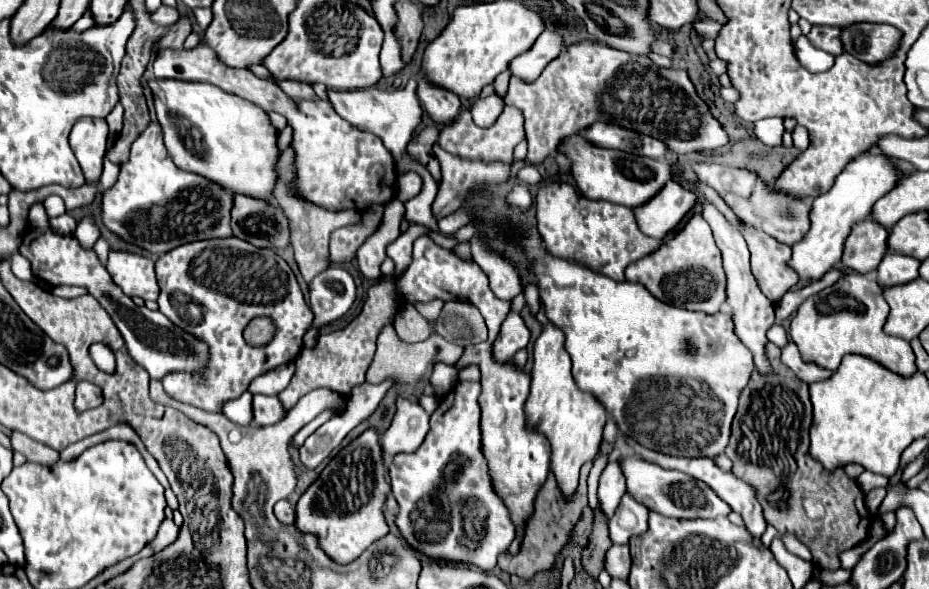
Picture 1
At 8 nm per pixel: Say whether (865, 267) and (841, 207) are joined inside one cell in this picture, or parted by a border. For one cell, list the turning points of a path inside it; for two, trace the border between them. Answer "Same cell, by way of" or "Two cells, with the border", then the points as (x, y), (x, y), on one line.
Two cells, with the border (839, 264), (843, 253), (844, 241), (847, 239), (847, 236), (849, 235), (851, 228), (856, 223), (868, 219)

